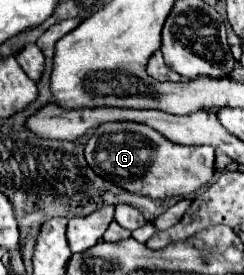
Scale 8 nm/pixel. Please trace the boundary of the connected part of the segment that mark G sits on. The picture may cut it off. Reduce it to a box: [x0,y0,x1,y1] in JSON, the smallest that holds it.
[84,122,214,200]

